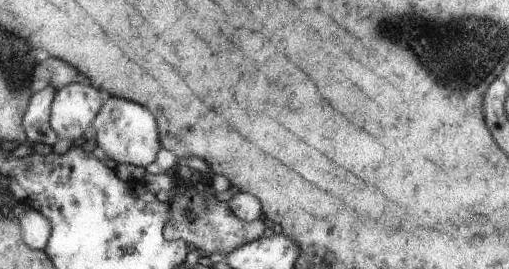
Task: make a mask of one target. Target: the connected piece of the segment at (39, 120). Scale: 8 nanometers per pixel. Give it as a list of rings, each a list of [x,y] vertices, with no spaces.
[[[47,85],[45,89],[35,92],[34,99],[30,100],[22,125],[25,127],[29,141],[34,144],[47,143],[53,146],[59,139],[58,134],[50,125],[51,104],[55,92],[53,85]]]

